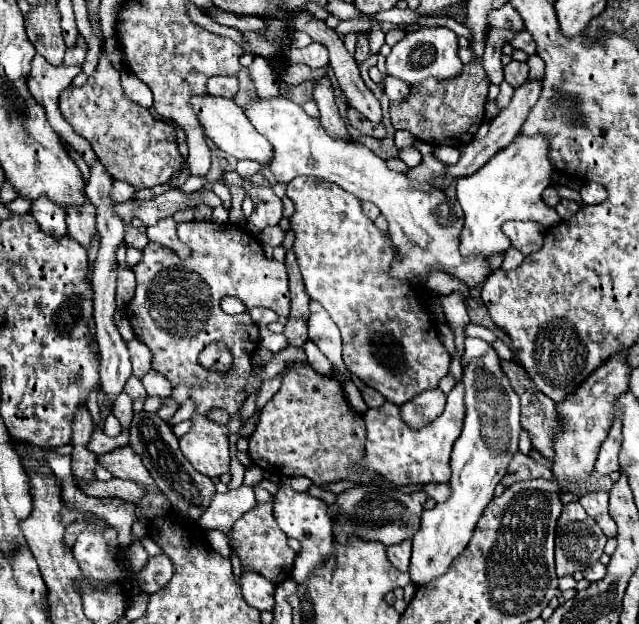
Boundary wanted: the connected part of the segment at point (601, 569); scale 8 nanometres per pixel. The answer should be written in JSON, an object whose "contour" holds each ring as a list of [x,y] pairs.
{"contour":[[[594,562],[594,564],[588,566],[582,574],[584,574],[584,578],[586,578],[588,582],[596,582],[596,580],[602,580],[602,578],[604,578],[604,574],[606,574],[606,566],[602,566],[600,562]]]}

